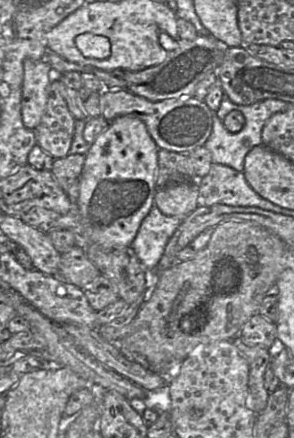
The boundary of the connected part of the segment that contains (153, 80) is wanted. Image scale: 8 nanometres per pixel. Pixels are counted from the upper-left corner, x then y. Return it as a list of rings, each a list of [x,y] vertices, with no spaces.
[[[197,35],[193,40],[173,39],[178,46],[167,52],[165,60],[155,66],[141,71],[125,71],[126,89],[137,96],[152,102],[173,100],[193,96],[197,84],[208,73],[216,73],[223,60],[225,51],[229,48],[225,43],[210,35]]]

